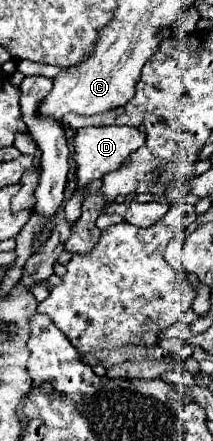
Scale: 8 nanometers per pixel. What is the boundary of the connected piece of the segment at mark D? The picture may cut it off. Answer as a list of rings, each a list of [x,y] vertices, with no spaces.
[[[81,127],[77,129],[77,135],[75,135],[77,183],[85,187],[91,179],[101,179],[105,173],[115,171],[141,145],[145,145],[145,133],[133,127]]]

